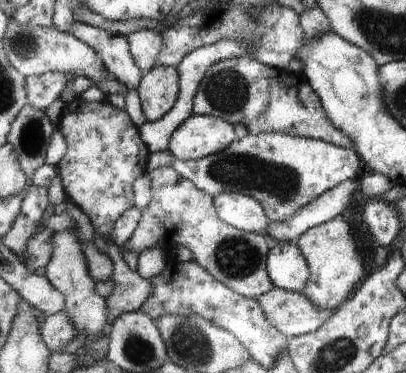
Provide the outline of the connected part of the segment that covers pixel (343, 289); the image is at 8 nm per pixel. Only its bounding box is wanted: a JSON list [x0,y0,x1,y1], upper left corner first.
[297,216,364,310]

